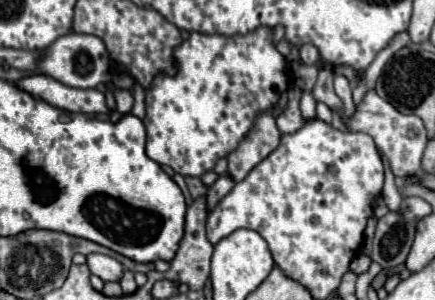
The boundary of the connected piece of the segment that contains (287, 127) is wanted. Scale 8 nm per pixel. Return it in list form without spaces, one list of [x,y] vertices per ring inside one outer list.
[[[292,85],[288,89],[288,107],[284,113],[278,115],[276,119],[276,125],[282,133],[294,133],[298,131],[302,125],[304,125],[304,117],[300,115],[300,109],[298,109],[298,87]]]

